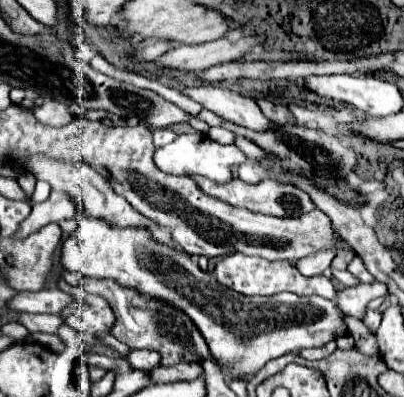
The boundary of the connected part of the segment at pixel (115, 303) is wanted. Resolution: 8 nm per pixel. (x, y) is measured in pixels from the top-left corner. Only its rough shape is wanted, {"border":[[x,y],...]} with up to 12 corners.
{"border":[[65,278],[113,308],[111,334],[161,354],[163,366],[203,362],[193,320],[115,280]]}

